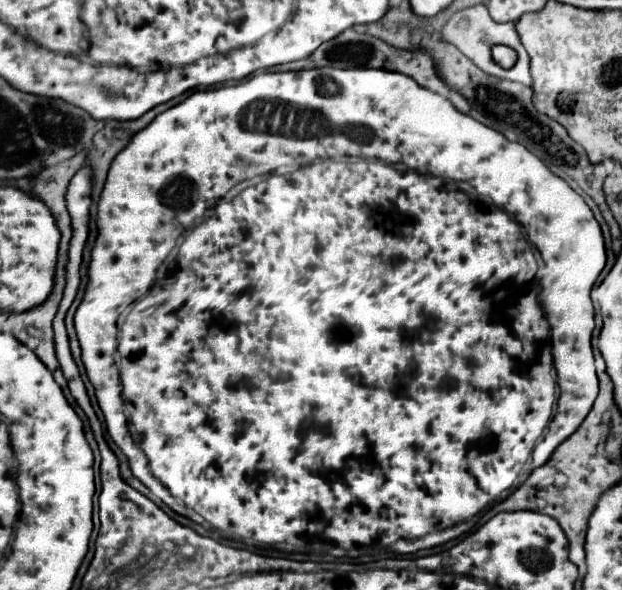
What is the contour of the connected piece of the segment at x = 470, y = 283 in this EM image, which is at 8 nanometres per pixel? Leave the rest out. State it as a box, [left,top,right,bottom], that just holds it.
[75,69,605,555]

